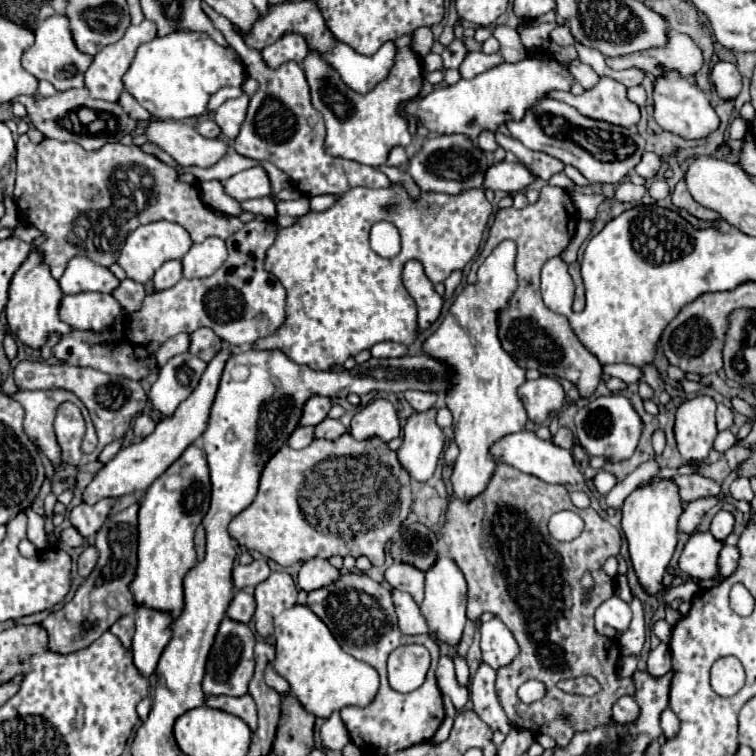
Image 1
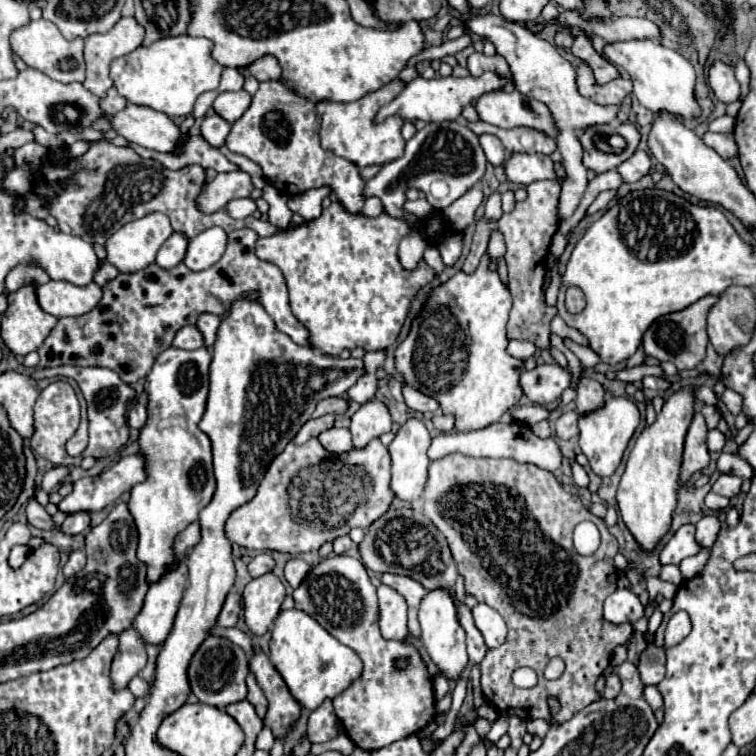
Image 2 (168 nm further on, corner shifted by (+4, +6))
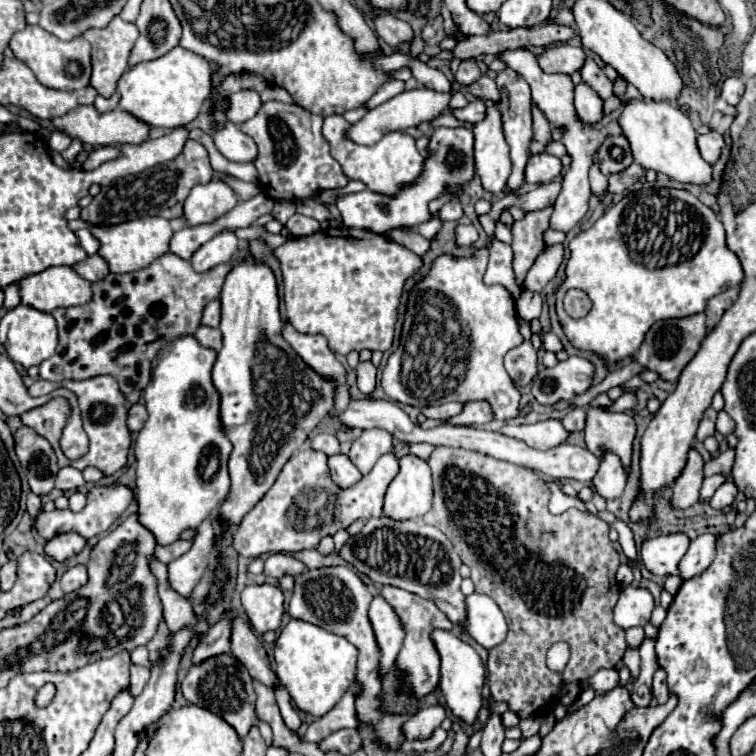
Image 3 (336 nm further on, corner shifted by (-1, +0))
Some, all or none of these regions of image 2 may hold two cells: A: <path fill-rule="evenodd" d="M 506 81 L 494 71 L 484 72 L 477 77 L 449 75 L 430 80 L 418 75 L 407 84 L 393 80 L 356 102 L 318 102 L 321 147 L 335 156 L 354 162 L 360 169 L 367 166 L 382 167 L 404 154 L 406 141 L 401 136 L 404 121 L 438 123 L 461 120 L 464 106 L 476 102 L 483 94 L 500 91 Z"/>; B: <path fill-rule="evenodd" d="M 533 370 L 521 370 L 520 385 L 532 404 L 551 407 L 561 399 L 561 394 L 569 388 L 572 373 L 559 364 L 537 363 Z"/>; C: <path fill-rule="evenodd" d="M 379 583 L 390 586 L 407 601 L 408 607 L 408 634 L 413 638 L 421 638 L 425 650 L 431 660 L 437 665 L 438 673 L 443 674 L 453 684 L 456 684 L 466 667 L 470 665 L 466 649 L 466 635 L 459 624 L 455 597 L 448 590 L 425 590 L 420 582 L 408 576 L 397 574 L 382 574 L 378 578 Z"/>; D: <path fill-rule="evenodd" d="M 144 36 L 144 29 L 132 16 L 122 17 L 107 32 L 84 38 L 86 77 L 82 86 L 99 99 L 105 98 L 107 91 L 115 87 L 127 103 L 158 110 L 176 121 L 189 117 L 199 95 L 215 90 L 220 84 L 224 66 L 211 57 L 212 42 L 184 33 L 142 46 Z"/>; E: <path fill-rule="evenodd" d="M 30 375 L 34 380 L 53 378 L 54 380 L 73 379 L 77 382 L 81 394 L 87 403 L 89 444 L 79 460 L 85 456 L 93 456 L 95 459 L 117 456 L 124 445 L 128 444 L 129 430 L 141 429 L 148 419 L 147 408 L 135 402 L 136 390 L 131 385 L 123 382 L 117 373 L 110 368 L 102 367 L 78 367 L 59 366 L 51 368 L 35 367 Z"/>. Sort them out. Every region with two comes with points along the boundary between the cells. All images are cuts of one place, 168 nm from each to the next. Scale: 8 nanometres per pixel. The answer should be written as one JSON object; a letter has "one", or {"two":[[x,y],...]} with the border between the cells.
{"A":{"two":[[404,84],[373,118],[379,122],[390,115],[397,115],[403,121]]},"B":"one","C":{"two":[[428,591],[422,597],[417,610],[420,637]]},"D":{"two":[[141,46],[139,45],[129,53],[117,57],[108,66],[109,77],[113,86]]},"E":{"two":[[135,402],[125,413],[125,419],[129,427]]}}

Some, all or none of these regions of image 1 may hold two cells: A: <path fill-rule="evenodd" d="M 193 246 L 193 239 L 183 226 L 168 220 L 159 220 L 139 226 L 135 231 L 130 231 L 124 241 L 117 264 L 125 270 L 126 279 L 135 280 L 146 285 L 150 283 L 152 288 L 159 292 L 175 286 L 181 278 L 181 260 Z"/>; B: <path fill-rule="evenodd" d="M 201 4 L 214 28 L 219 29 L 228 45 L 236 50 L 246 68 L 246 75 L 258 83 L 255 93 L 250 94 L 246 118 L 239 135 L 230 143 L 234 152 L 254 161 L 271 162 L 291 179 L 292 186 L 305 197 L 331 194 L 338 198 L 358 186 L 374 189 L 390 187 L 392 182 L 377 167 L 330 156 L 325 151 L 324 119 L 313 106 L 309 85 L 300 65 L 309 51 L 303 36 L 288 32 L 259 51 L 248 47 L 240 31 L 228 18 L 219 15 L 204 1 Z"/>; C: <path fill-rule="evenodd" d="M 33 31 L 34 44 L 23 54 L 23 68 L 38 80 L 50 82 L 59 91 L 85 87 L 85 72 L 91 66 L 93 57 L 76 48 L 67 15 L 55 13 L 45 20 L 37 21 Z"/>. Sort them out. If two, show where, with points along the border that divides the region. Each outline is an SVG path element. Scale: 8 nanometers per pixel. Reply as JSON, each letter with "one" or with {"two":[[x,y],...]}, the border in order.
{"A":{"two":[[179,261],[171,259],[163,263],[154,272],[150,282]]},"B":{"two":[[260,51],[262,59],[270,67],[277,67],[283,61],[289,59],[299,63]]},"C":"one"}

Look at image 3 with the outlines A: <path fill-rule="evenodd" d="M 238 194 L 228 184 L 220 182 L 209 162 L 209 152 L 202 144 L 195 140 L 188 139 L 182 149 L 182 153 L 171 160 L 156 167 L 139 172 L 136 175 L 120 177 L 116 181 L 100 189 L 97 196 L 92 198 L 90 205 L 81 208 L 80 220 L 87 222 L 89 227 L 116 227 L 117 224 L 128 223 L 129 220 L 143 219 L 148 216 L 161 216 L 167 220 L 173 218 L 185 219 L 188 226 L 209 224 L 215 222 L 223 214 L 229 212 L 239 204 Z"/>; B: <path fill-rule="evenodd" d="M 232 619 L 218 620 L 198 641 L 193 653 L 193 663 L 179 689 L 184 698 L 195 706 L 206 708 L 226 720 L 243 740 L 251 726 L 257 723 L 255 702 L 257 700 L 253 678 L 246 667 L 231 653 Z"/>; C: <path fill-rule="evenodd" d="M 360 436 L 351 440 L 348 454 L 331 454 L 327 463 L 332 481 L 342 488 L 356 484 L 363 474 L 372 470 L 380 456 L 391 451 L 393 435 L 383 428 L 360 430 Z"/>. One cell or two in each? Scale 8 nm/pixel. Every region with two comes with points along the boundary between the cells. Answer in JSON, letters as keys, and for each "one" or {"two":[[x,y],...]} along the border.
{"A":{"two":[[215,178],[207,183],[199,183],[189,191],[183,202],[183,218]]},"B":{"two":[[230,651],[211,655],[198,663],[193,663]]},"C":{"two":[[347,455],[354,465],[362,475]]}}

